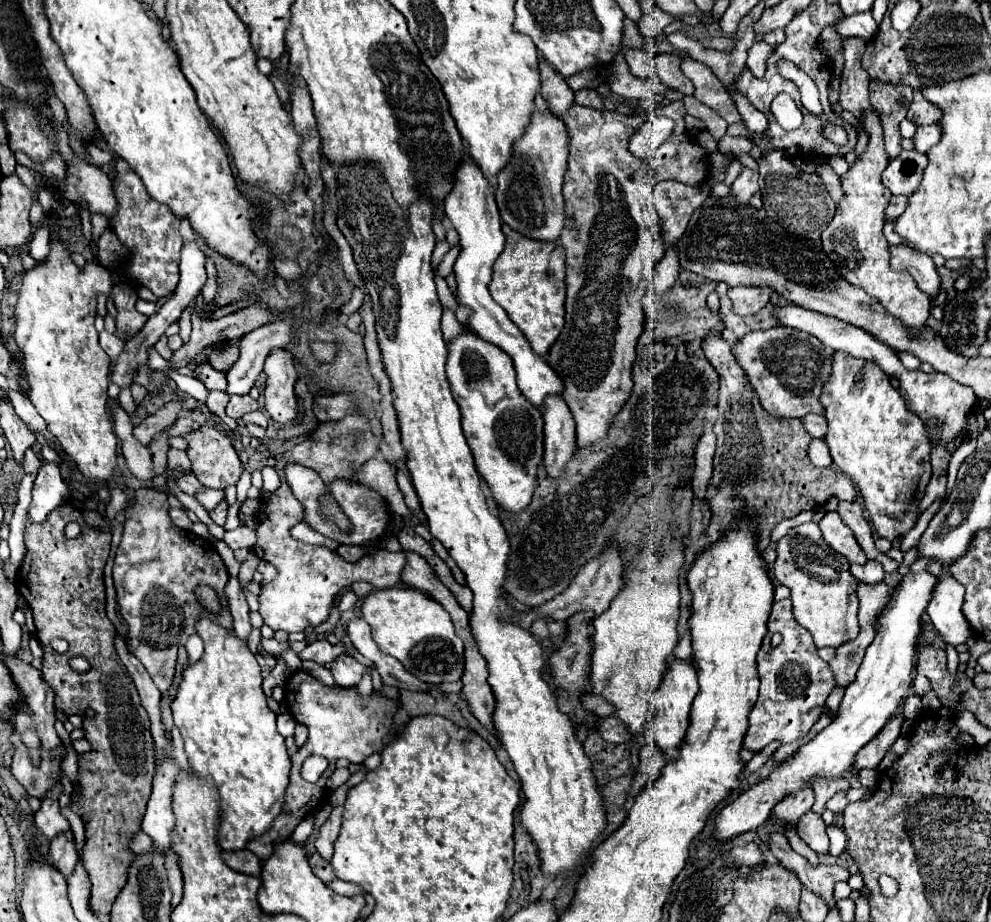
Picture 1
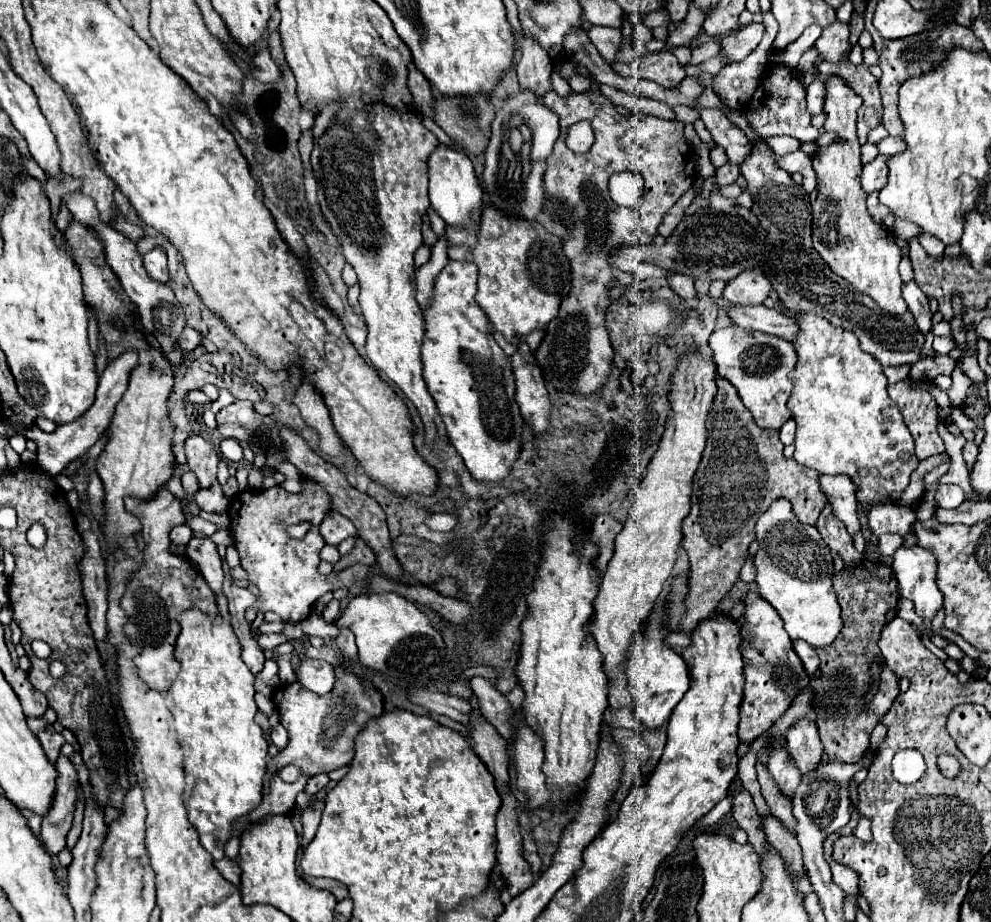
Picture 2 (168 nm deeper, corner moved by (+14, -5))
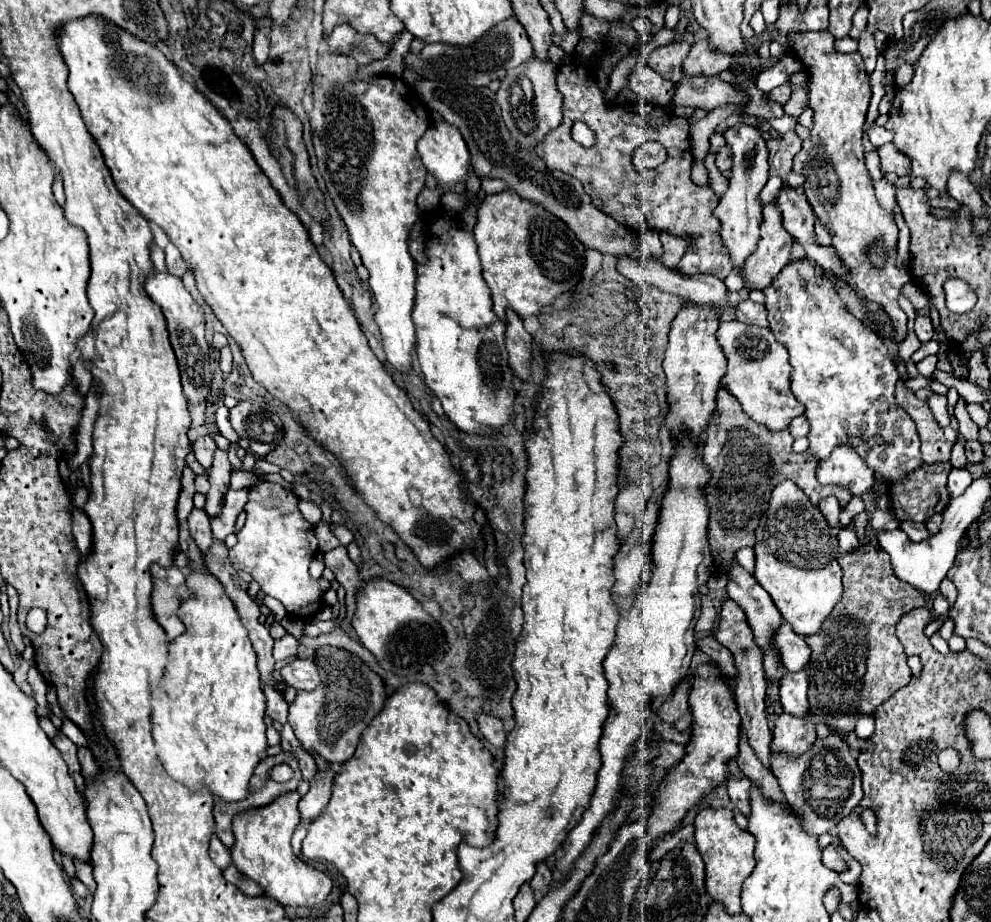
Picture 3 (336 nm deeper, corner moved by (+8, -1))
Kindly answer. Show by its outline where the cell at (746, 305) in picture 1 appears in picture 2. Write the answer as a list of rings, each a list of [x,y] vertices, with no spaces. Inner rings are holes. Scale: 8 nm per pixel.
[[[744,272],[724,288],[722,300],[732,306],[756,306],[770,294],[770,282],[762,278],[762,272]]]

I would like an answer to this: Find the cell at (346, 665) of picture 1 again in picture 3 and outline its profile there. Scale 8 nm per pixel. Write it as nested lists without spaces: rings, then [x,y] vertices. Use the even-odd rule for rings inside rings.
[[[294,660],[280,670],[286,686],[294,690],[314,690],[320,684],[320,674],[314,660]]]

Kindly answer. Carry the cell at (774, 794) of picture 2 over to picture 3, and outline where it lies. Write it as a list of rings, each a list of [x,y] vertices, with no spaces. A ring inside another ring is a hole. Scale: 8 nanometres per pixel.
[[[726,600],[722,604],[716,640],[734,654],[736,670],[738,670],[738,678],[734,682],[734,700],[736,700],[738,712],[742,716],[742,730],[746,732],[748,742],[756,750],[758,758],[764,762],[764,766],[770,768],[768,756],[770,756],[772,732],[768,728],[766,712],[764,712],[764,696],[766,696],[766,682],[764,682],[764,668],[762,668],[764,652],[760,652],[760,646],[754,642],[754,634],[752,634],[752,628],[750,628],[748,620],[746,620],[746,614],[742,612],[742,608],[734,600]]]

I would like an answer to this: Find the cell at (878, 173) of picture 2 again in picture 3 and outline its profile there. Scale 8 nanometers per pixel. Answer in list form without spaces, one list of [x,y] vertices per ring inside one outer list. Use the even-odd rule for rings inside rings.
[[[892,142],[880,146],[878,154],[884,172],[896,172],[898,176],[908,176],[908,158],[904,158],[904,154],[900,154],[900,150],[896,150]]]

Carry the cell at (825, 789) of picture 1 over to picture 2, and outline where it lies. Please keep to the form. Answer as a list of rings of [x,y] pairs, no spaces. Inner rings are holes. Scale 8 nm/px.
[[[804,718],[800,722],[796,722],[788,732],[786,732],[786,750],[790,754],[790,758],[794,760],[796,768],[800,770],[800,774],[810,774],[810,770],[814,770],[814,766],[818,766],[820,758],[822,758],[822,742],[818,738],[818,728],[812,720]]]

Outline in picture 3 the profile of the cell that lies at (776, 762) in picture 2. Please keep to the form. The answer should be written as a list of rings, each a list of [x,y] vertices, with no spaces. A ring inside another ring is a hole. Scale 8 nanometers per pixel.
[[[782,712],[776,720],[772,750],[800,756],[812,748],[816,740],[816,724],[812,718],[792,718],[792,714]]]

